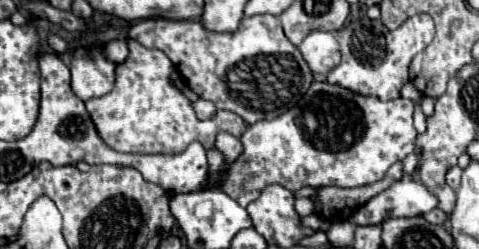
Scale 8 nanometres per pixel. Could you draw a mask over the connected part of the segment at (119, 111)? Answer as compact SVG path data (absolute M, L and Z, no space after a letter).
M129 39L129 57L125 63L117 65L117 73L115 73L115 85L113 91L99 97L99 99L89 99L87 111L95 123L95 129L99 133L99 137L105 141L105 145L109 145L111 149L119 151L119 153L183 153L187 149L189 143L193 141L201 141L201 145L205 145L205 149L213 149L215 145L215 137L219 131L227 131L227 133L237 133L239 129L239 117L231 111L215 111L215 115L211 119L197 119L195 111L191 109L189 99L171 83L171 71L173 71L173 63L169 61L169 57L163 51L157 49L145 49L143 45L139 45L137 41Z

